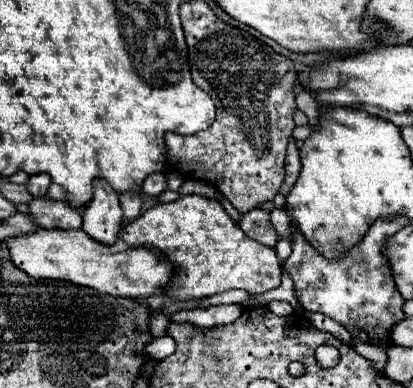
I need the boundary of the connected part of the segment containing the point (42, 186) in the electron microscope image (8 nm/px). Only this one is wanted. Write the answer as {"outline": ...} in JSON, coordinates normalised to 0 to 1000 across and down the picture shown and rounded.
{"outline":[[[82,448],[82,454],[73,454],[73,464],[68,464],[68,490],[73,490],[73,500],[77,505],[87,505],[87,510],[97,510],[97,505],[107,505],[111,495],[116,495],[116,479],[126,474],[126,464],[121,464],[121,454],[116,448]]]}

